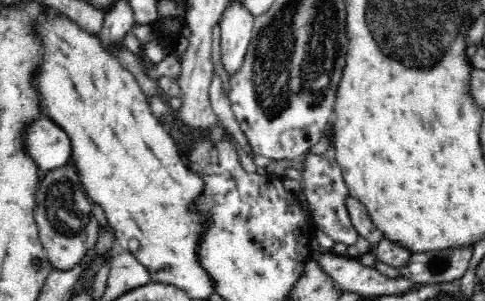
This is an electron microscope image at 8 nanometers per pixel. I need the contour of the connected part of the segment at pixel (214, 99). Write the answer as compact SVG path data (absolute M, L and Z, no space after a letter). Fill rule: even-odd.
M217 68L212 70L212 81L208 86L209 100L213 109L213 112L217 115L217 119L221 121L223 126L235 136L235 139L245 146L245 149L249 152L251 148L249 143L247 143L247 138L245 134L239 129L239 124L235 119L233 111L230 109L230 101L227 96L224 96L222 91L223 80L221 76L217 74Z

